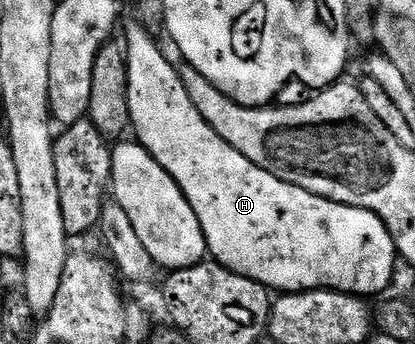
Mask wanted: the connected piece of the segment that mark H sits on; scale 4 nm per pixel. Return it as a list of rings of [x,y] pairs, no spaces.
[[[128,20],[125,53],[134,139],[175,179],[189,206],[193,206],[193,214],[197,214],[197,222],[201,222],[205,234],[210,259],[279,294],[334,290],[368,298],[374,292],[385,291],[395,276],[397,253],[381,218],[369,210],[338,204],[309,190],[301,190],[301,186],[293,186],[261,170],[261,166],[253,166],[245,154],[237,154],[237,150],[197,114],[197,106],[193,106],[189,94],[185,94],[178,67],[163,57],[160,41],[151,37],[138,20]]]

